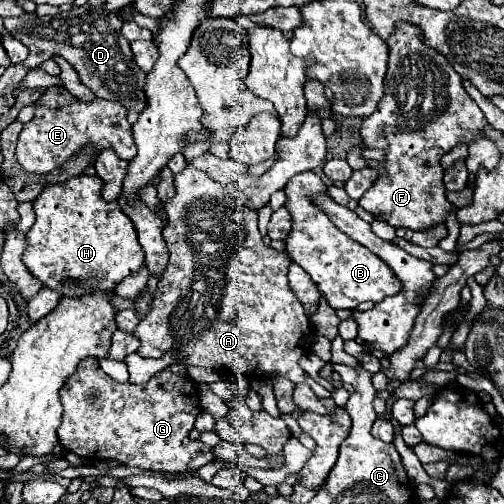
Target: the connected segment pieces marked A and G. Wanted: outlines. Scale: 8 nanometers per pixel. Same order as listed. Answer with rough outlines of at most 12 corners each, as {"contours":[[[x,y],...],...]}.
{"contours":[[[193,166],[137,354],[309,378],[291,258]],[[83,358],[59,442],[141,470],[197,470],[191,378],[121,384]]]}

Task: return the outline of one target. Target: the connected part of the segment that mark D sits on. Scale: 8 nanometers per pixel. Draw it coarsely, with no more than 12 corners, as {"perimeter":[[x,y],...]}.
{"perimeter":[[89,4],[5,18],[27,64],[63,56],[103,100],[143,112],[121,18]]}

